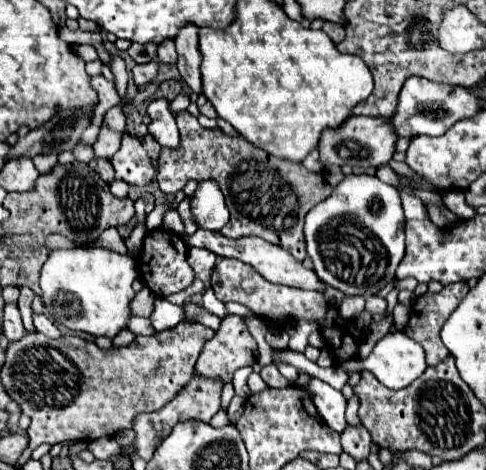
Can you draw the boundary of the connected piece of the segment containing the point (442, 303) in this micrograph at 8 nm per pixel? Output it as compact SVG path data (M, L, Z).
M454 282L454 284L448 284L444 286L438 294L432 294L432 292L426 292L422 296L416 298L414 306L412 306L412 314L410 314L410 322L408 326L404 328L404 334L408 338L412 338L414 342L418 342L424 352L426 352L426 364L428 366L436 366L438 362L442 362L450 352L448 348L442 344L440 340L440 328L444 326L444 322L448 320L448 316L456 310L456 306L460 304L460 300L470 292L470 286L466 282Z

